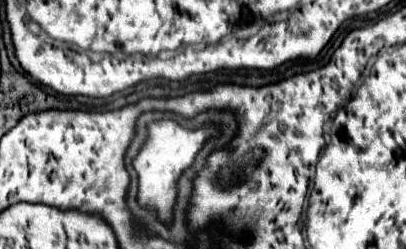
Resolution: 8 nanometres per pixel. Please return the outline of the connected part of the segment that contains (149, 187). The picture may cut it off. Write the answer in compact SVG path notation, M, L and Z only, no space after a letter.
M162 120L162 122L150 126L150 138L134 160L134 168L138 172L138 198L144 206L156 208L158 216L164 222L170 222L170 216L172 216L172 204L176 198L176 180L178 180L180 172L194 162L196 152L202 148L206 136L210 136L210 134L216 134L216 128L184 130L182 126L178 126L172 120Z

